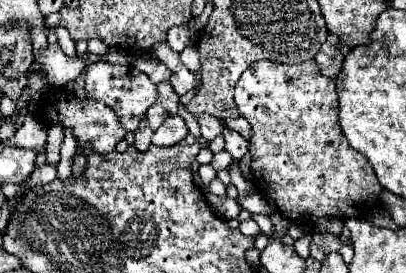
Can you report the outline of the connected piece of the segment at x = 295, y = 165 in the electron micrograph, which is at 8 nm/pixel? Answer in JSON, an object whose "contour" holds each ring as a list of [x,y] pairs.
{"contour":[[[272,60],[254,62],[236,82],[234,100],[242,116],[252,124],[252,184],[256,192],[272,200],[280,214],[290,222],[314,224],[320,218],[346,220],[360,216],[366,208],[380,202],[382,186],[370,166],[370,162],[348,146],[346,136],[338,124],[338,96],[336,82],[316,70],[316,62],[302,64],[278,64]]]}

